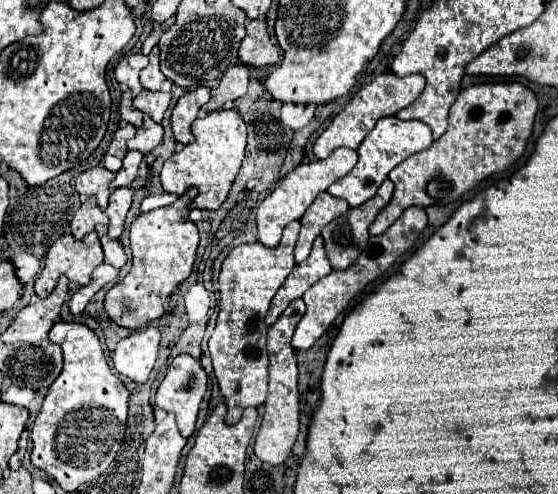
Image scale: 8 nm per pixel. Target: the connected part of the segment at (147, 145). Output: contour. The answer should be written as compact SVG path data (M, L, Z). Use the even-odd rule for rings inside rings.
M145 116L143 126L137 130L137 134L127 142L129 150L137 150L143 154L149 154L163 138L163 126L153 122L153 118Z

